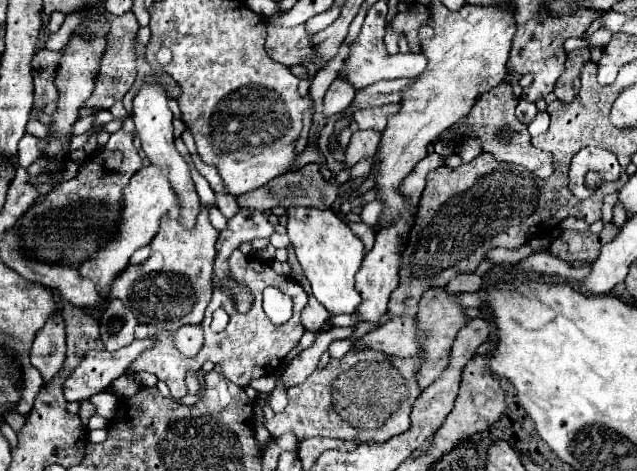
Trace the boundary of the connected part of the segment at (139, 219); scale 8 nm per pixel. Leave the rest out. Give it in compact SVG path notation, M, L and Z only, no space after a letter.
M147 165L141 167L129 181L129 185L123 191L123 217L121 217L121 225L119 225L119 239L115 243L109 243L107 249L99 251L95 257L83 261L83 265L79 265L79 273L83 277L93 279L101 293L105 295L113 277L117 277L117 273L121 273L127 263L129 257L133 255L135 249L149 245L149 241L155 237L159 223L165 215L169 217L179 217L181 209L179 209L179 197L175 197L171 183L167 181L167 173L163 173L163 169L155 167L155 165Z

